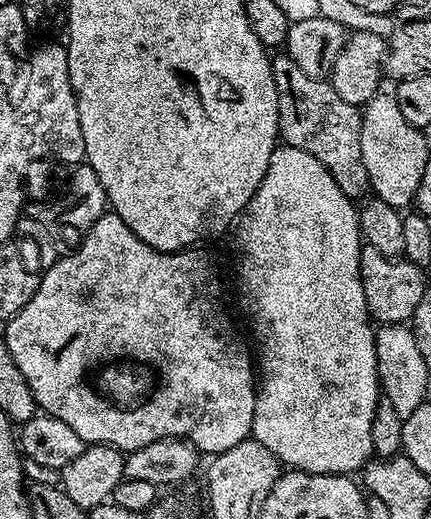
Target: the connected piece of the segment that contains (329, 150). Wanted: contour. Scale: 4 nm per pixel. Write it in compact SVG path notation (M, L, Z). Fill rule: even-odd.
M286 52L272 58L274 88L278 88L278 120L280 138L294 148L302 148L322 163L322 168L334 176L334 184L342 188L346 197L360 200L369 193L366 164L362 164L361 111L346 104L338 92L334 92L331 81L311 78L290 60Z

